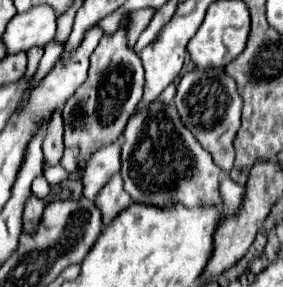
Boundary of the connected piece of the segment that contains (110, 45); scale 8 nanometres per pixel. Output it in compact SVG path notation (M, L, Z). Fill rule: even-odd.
M124 21L120 23L120 29L112 37L102 37L100 45L92 53L92 63L88 69L86 81L76 89L76 93L68 99L64 105L64 145L78 147L80 153L76 157L78 163L88 161L98 149L116 143L122 137L122 131L126 127L128 115L138 107L144 95L144 67L140 57L134 53L134 49L126 47L124 37Z

